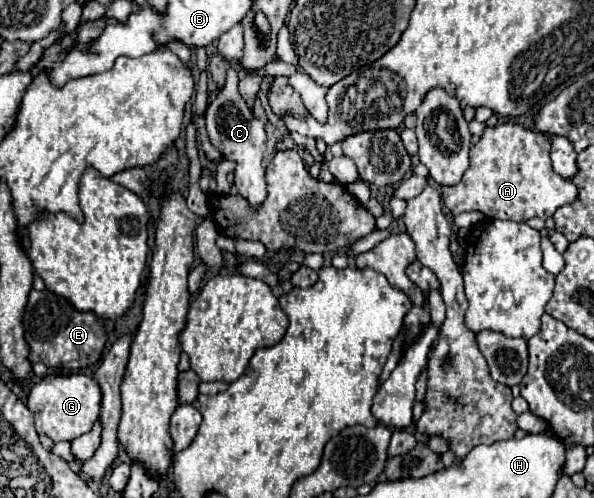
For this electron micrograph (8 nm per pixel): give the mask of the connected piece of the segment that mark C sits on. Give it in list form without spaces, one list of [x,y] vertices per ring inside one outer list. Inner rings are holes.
[[[230,67],[226,83],[222,91],[216,93],[216,97],[206,107],[206,131],[210,143],[220,149],[222,159],[234,161],[234,185],[238,187],[238,193],[250,201],[250,205],[258,207],[262,199],[266,199],[266,179],[264,179],[264,167],[262,167],[262,155],[266,149],[266,133],[264,123],[252,113],[248,103],[242,99],[238,91],[238,69]]]

